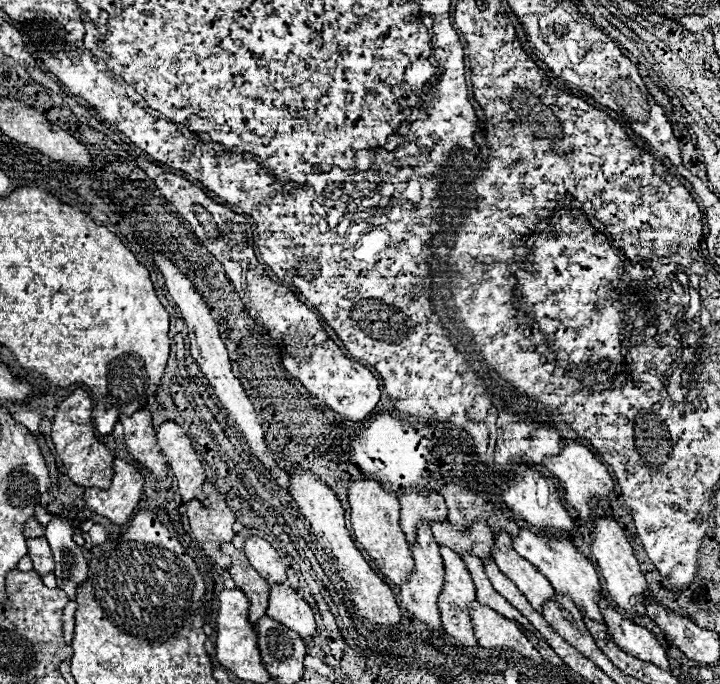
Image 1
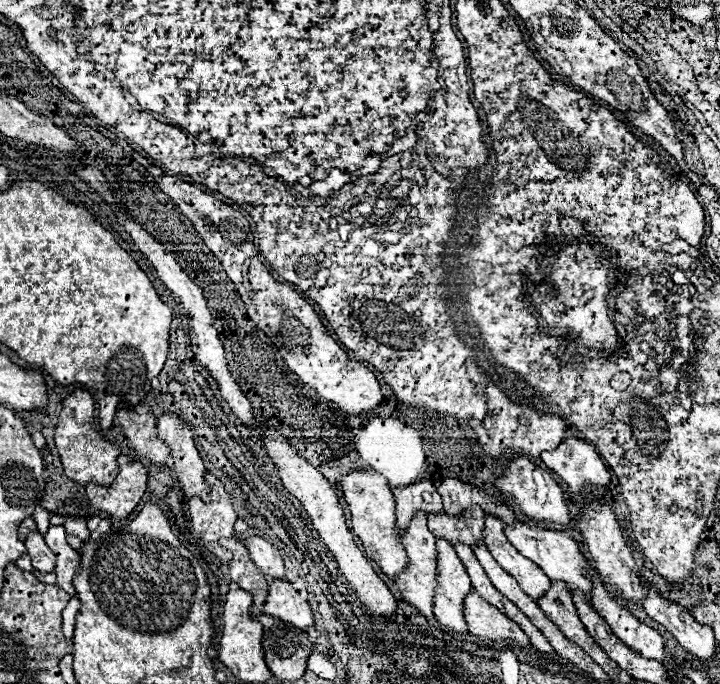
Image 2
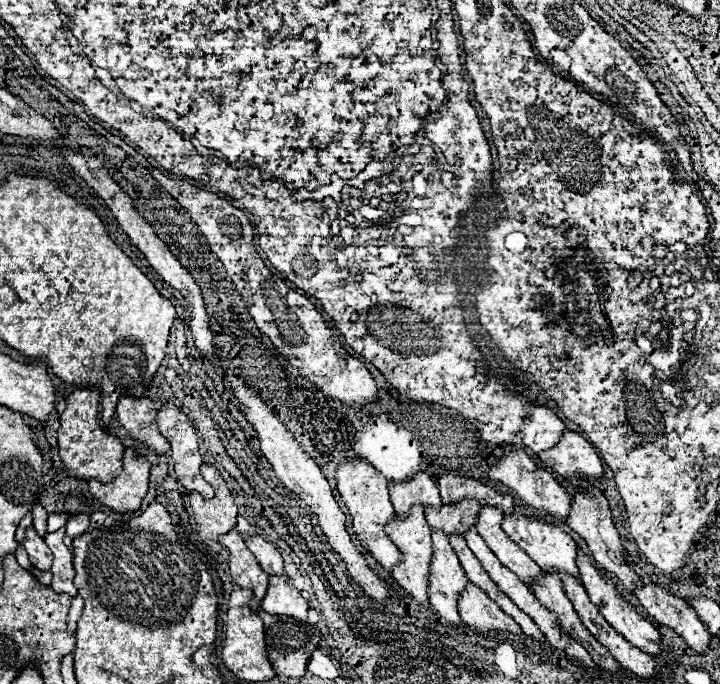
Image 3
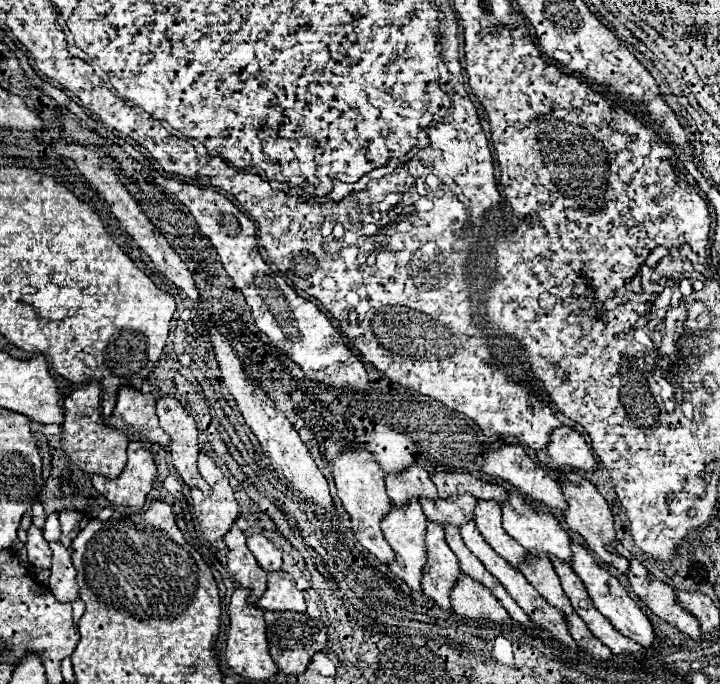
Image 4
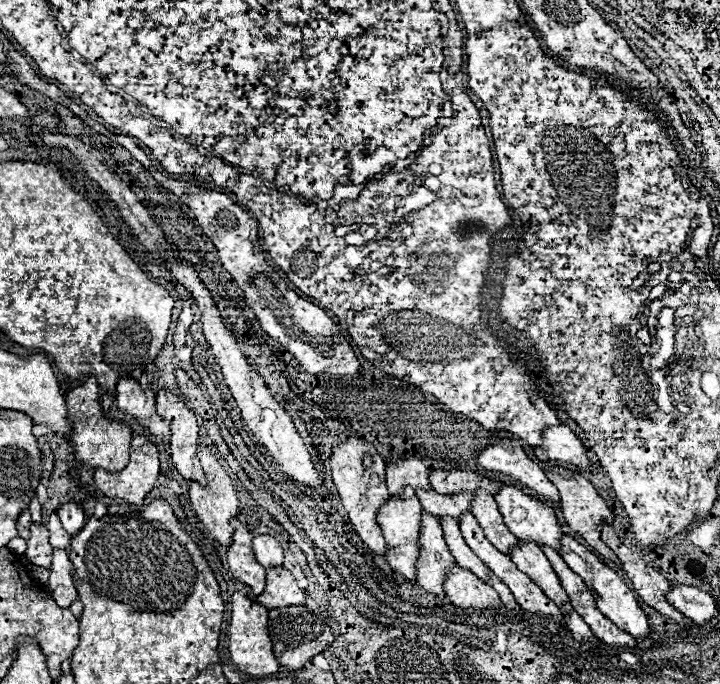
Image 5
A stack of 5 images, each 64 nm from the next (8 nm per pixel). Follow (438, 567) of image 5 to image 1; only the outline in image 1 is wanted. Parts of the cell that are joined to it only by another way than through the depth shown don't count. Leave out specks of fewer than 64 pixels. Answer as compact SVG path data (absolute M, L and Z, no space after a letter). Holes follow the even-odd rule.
M440 546L440 556L444 562L444 588L438 596L442 628L456 640L456 644L474 648L478 640L474 638L468 610L476 598L476 590L470 572L454 550Z

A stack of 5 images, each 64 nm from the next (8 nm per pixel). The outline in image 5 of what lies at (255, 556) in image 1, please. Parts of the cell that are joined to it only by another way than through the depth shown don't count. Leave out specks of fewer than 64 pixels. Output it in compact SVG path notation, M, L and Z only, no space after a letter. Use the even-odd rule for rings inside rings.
M260 534L252 540L252 548L256 554L256 560L266 566L266 568L276 568L282 566L284 562L284 550L280 546L280 542L270 536L270 534Z

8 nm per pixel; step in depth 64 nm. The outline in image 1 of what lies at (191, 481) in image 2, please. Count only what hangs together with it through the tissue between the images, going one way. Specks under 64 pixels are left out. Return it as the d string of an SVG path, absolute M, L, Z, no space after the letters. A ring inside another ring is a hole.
M164 422L158 428L156 436L162 452L168 458L168 466L178 480L182 500L190 502L192 498L198 498L200 502L204 502L206 496L202 484L206 482L206 474L186 430L176 422Z

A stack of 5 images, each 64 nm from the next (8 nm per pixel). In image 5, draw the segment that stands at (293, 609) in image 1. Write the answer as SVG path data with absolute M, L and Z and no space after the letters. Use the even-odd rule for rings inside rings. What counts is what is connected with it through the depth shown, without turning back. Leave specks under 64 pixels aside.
M266 568L266 588L256 602L266 608L302 606L304 590L298 588L296 578L286 568Z

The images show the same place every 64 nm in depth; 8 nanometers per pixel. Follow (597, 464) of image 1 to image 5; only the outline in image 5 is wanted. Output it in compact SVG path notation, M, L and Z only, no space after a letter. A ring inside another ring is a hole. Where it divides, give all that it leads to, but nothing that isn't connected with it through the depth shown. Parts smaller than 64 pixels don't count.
M550 426L542 432L542 444L534 448L534 454L538 458L556 460L556 462L568 462L580 468L586 468L590 462L586 458L586 450L576 438L576 434L568 426Z

